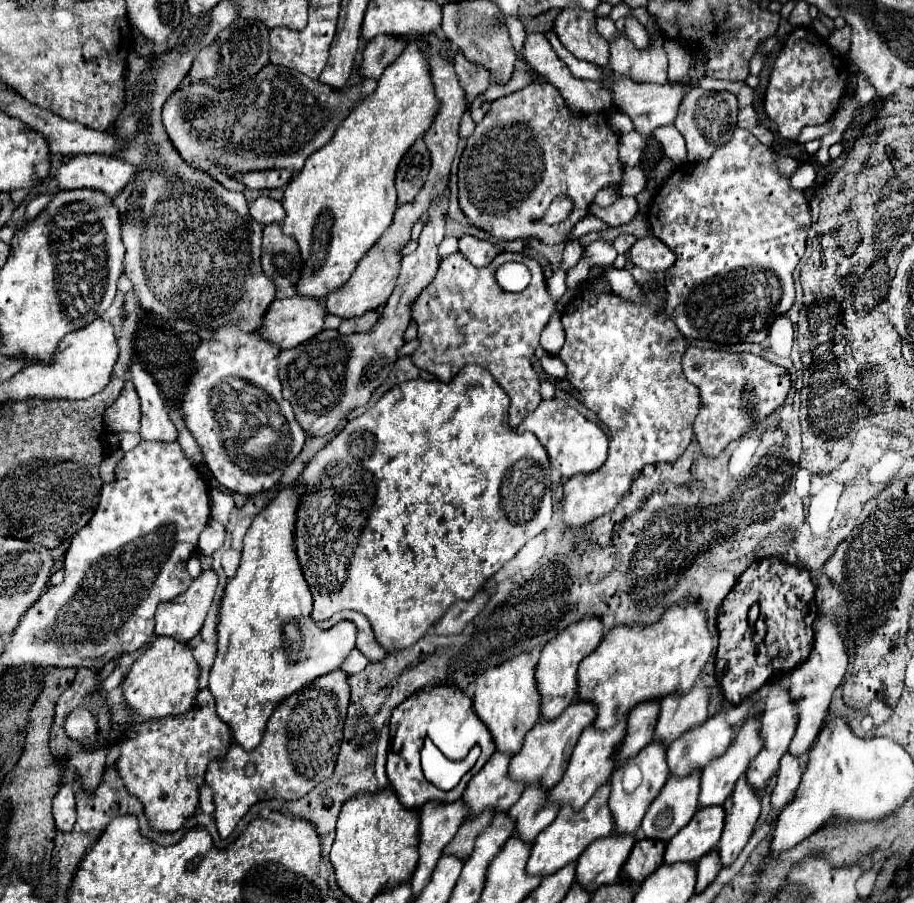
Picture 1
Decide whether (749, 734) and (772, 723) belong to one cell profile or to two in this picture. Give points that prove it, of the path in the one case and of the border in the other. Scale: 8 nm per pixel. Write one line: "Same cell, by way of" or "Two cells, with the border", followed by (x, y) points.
Two cells, with the border (745, 776), (749, 766), (752, 766), (752, 761), (757, 757), (762, 748), (760, 737), (762, 724), (759, 721), (760, 710)

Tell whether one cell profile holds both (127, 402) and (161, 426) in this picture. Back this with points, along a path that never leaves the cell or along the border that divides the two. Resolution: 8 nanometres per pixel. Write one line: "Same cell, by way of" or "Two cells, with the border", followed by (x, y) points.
Two cells, with the border (129, 378), (131, 379), (131, 382), (133, 382), (134, 389), (137, 391), (138, 397), (140, 398), (141, 421), (139, 433)

